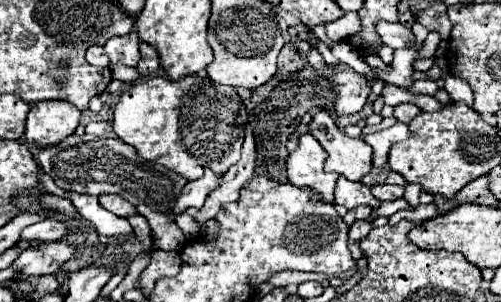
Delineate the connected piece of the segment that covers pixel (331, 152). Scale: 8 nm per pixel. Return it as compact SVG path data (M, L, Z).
M318 111L308 129L328 153L326 171L336 171L348 181L360 181L372 169L372 147L362 139L346 137L326 111Z

